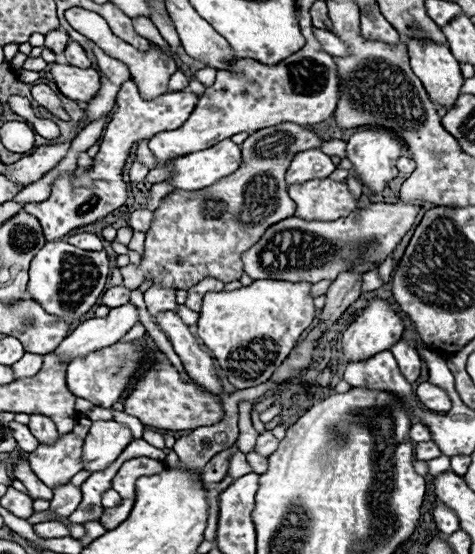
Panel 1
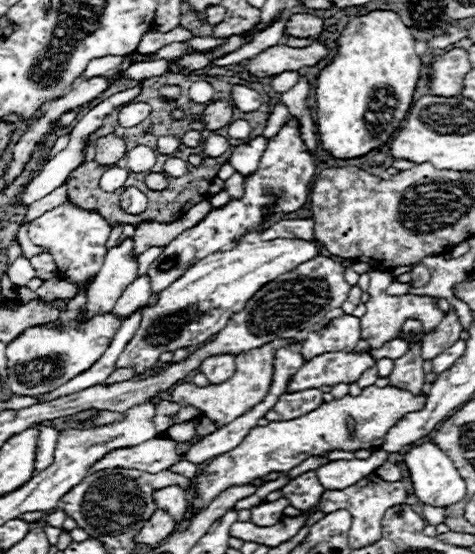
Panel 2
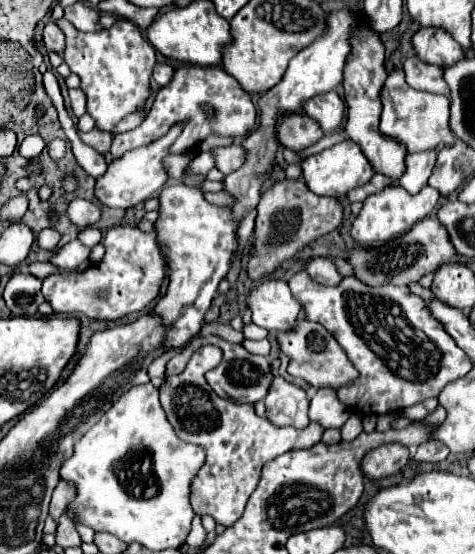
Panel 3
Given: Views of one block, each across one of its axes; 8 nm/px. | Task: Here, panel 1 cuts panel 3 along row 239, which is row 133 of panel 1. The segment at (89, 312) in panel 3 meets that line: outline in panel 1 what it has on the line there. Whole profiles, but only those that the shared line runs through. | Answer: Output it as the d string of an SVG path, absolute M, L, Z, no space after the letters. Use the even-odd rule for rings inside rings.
M132 80L122 84L122 88L116 96L118 108L112 114L112 120L108 122L108 126L102 134L100 152L94 158L94 168L82 172L82 176L80 176L80 172L74 172L74 174L66 174L66 176L58 178L52 184L52 192L50 192L48 200L30 202L24 206L24 210L28 214L38 218L46 240L48 242L60 240L60 238L68 236L72 230L94 224L100 218L114 212L116 208L120 208L128 198L126 182L122 180L122 168L126 164L130 148L142 138L152 138L158 132L174 130L174 128L182 126L188 120L190 112L196 108L196 104L198 104L198 94L194 94L194 92L166 92L154 100L142 100L138 86Z

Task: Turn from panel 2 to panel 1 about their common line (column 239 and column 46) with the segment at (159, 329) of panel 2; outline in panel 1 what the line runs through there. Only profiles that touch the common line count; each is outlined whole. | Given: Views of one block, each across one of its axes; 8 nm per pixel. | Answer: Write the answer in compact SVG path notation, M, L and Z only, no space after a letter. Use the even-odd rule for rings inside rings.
M66 240L46 242L30 264L28 296L36 300L48 314L64 322L80 320L100 298L108 278L108 254L106 250L88 252L80 250Z

